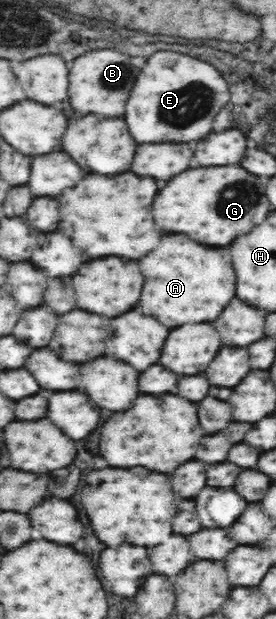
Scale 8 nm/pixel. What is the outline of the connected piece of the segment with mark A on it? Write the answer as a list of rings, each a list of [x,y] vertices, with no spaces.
[[[172,234],[166,236],[156,250],[140,258],[138,264],[146,280],[140,310],[154,316],[158,322],[164,322],[168,328],[186,322],[212,322],[234,298],[236,274],[230,264],[228,248],[202,246],[184,234]]]

